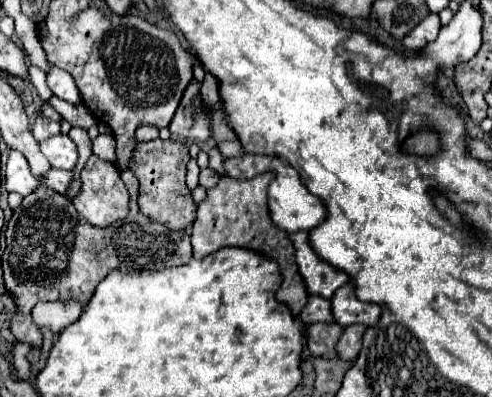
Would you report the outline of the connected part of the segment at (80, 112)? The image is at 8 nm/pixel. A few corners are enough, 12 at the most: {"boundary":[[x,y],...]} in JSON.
{"boundary":[[56,97],[50,103],[70,125],[88,129],[92,119],[82,103],[72,105]]}

